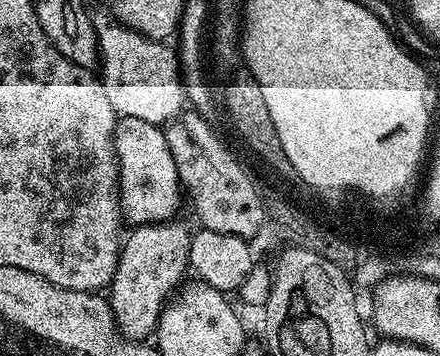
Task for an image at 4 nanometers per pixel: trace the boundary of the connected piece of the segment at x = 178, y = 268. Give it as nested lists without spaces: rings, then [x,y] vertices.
[[[176,221],[135,227],[131,231],[133,234],[123,239],[120,259],[110,283],[110,303],[116,327],[127,339],[148,340],[155,335],[160,314],[170,295],[189,273],[188,257],[193,231],[188,230],[186,223]]]

